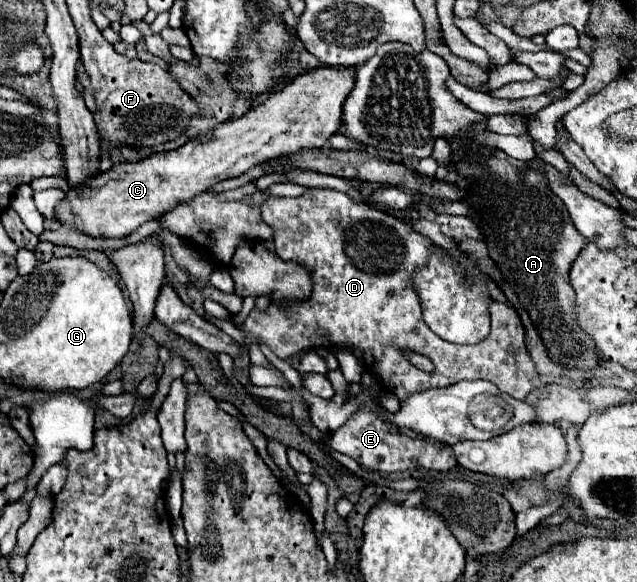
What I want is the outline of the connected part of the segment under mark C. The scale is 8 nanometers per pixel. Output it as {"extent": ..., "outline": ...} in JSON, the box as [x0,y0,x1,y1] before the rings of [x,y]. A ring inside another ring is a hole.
{"extent":[57,67,355,237],"outline":[[[319,67],[287,83],[281,83],[269,93],[269,97],[261,105],[247,111],[241,119],[225,121],[219,127],[211,129],[209,133],[193,137],[191,141],[187,141],[183,147],[175,151],[155,153],[139,163],[117,163],[109,171],[93,179],[89,187],[81,189],[81,195],[77,195],[77,191],[71,189],[69,197],[65,197],[57,209],[57,221],[61,225],[73,225],[75,229],[79,229],[81,233],[89,237],[127,237],[141,223],[161,215],[167,209],[173,209],[179,201],[193,199],[223,179],[239,177],[251,167],[261,165],[261,161],[269,161],[279,155],[289,155],[289,153],[297,153],[305,149],[321,149],[325,147],[325,141],[341,127],[343,101],[351,93],[353,83],[355,83],[353,67],[345,67],[345,69]]]}

